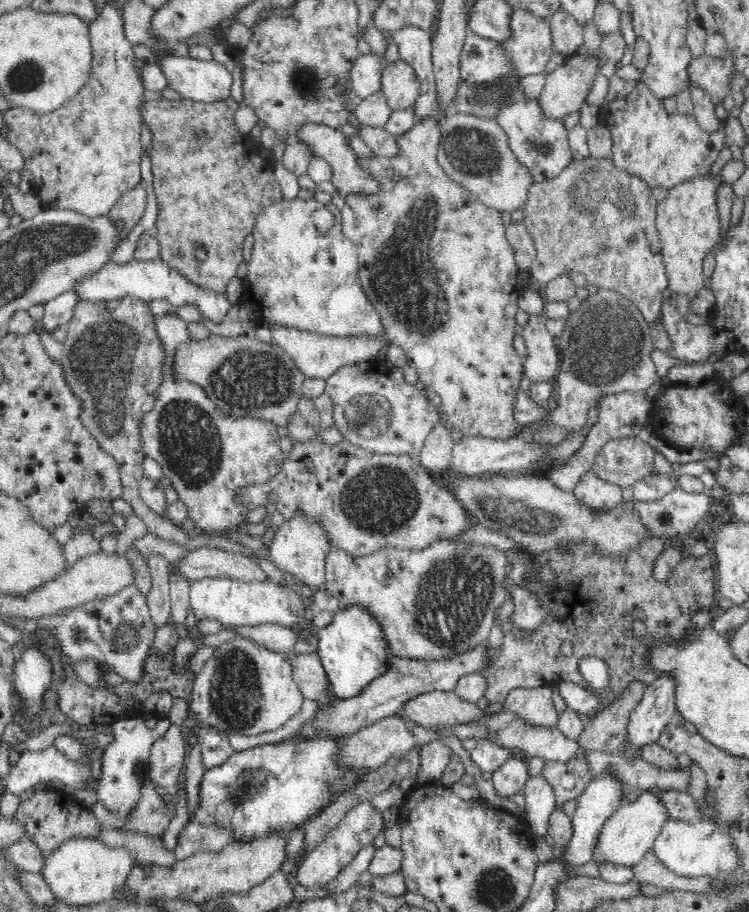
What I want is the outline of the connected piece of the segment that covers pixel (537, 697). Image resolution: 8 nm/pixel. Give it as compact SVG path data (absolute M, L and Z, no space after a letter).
M550 687L517 688L510 691L502 704L503 712L512 712L516 720L522 719L526 725L534 727L554 727L559 716Z

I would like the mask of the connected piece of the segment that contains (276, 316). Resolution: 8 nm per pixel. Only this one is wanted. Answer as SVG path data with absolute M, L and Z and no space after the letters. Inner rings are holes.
M316 198L283 199L278 204L263 208L257 216L252 229L254 244L252 257L248 262L246 274L246 296L253 301L250 310L254 325L271 330L276 328L296 328L302 332L336 338L367 335L368 337L384 337L389 343L387 332L382 325L382 318L370 303L366 292L362 289L359 278L359 261L356 245L344 236L341 225L341 210L334 203L321 203ZM326 208L334 215L334 226L327 232L319 232L312 221L312 212Z

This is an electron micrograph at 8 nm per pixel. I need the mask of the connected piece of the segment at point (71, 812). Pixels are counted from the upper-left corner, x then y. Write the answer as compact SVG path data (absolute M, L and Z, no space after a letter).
M52 788L35 791L35 795L30 800L21 802L13 819L22 823L25 838L36 843L38 849L45 854L52 852L58 845L70 840L70 838L78 836L94 839L100 832L98 821L90 809L78 806L78 802L72 798L72 795L66 794L63 790Z

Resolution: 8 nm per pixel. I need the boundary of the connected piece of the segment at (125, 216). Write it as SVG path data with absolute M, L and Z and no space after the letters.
M136 185L118 199L118 202L109 212L109 218L111 218L111 220L121 221L125 224L123 226L123 232L129 232L132 226L134 226L140 218L142 218L142 214L144 214L146 196L146 188L144 185Z

